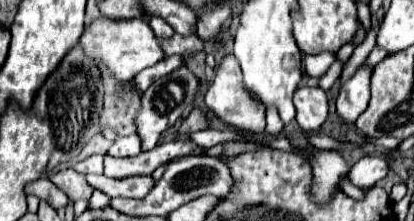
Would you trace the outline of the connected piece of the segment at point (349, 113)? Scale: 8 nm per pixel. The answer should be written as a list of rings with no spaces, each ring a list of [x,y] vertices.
[[[361,65],[361,67],[357,67],[355,75],[341,85],[341,91],[339,91],[339,97],[337,97],[337,113],[343,121],[355,123],[355,119],[367,107],[371,71],[373,71],[373,67]]]

